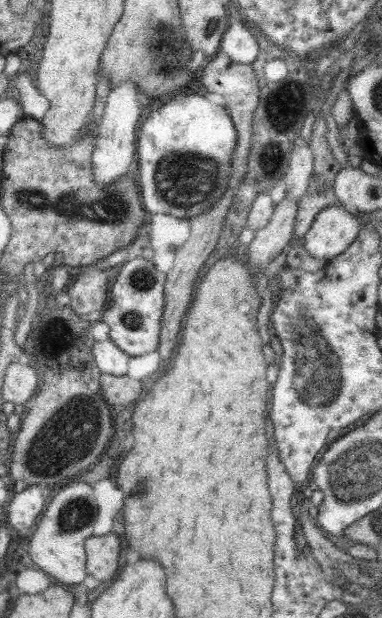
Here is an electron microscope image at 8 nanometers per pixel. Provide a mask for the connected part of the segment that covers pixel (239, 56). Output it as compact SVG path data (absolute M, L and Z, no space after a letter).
M232 21L221 39L220 50L233 62L251 65L259 54L259 44L243 23Z

